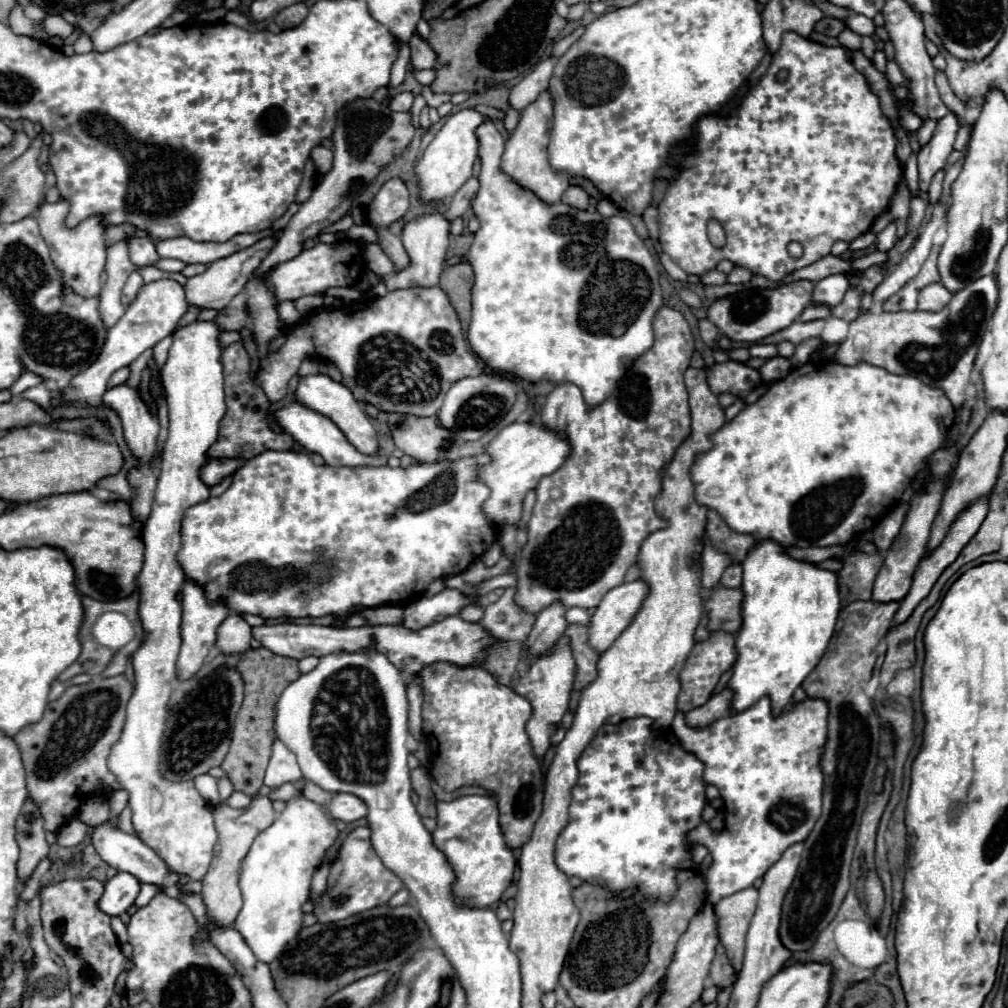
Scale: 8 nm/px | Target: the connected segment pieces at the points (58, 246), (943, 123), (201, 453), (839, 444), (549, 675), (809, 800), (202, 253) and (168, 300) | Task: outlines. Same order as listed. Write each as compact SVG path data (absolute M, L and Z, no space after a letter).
M57 200L57 202L45 202L39 212L35 214L39 222L39 230L43 240L49 246L51 258L55 266L63 272L65 284L69 284L77 294L81 296L95 296L103 288L103 270L107 260L107 244L105 244L105 230L103 216L89 216L87 220L79 222L75 228L65 226L65 218L69 214L69 202Z
M949 112L945 118L941 118L937 122L937 128L935 128L935 134L933 134L931 142L921 148L921 152L917 156L919 158L921 190L927 190L933 174L947 166L947 158L953 150L953 142L957 138L959 126L961 126L961 120L953 112Z
M195 320L173 334L173 344L169 348L169 358L161 368L161 384L165 390L165 400L169 406L169 436L161 456L161 474L155 490L153 510L143 526L143 544L145 544L145 560L139 572L139 594L141 594L141 622L147 632L145 642L133 654L133 670L135 670L135 690L127 706L127 722L119 742L113 746L109 756L109 770L121 782L121 788L129 792L129 808L133 810L133 826L139 832L139 838L151 846L167 866L193 880L203 880L207 868L211 864L211 852L215 846L215 822L213 812L207 800L195 790L193 782L167 782L159 774L159 752L161 752L161 736L167 718L167 702L173 690L173 682L177 678L177 654L181 646L181 602L177 600L177 592L185 582L185 572L177 560L181 548L181 520L185 510L209 498L209 486L203 484L199 476L199 468L207 464L207 450L219 438L219 422L225 416L225 392L223 392L223 364L219 356L223 354L223 346L219 342L221 328L215 320Z
M807 362L799 368L793 368L791 374L779 382L775 382L765 396L761 396L755 404L745 406L729 424L725 424L719 432L711 436L713 448L705 454L699 454L691 472L695 482L695 500L711 510L715 510L731 530L741 534L757 534L753 538L765 540L771 538L785 548L799 546L835 546L835 544L847 544L857 534L865 534L873 530L883 516L891 510L889 506L895 506L905 488L915 480L915 476L927 466L927 458L937 452L943 446L945 432L953 424L953 404L947 400L945 392L941 388L931 388L929 384L923 384L915 376L897 376L883 368L871 366L871 364L857 364L857 366L843 366L839 362Z
M561 638L557 646L553 646L545 656L539 656L531 664L529 674L515 686L515 692L531 700L531 706L533 706L533 716L527 722L527 734L531 738L531 748L539 760L543 760L543 756L551 748L551 736L555 728L559 726L563 714L567 712L573 680L575 680L575 660L571 656L567 640Z
M763 696L751 708L743 712L731 712L723 720L715 720L707 728L687 728L685 714L677 712L671 724L675 736L687 752L693 752L703 764L703 780L719 788L725 800L725 830L713 834L711 830L699 828L689 836L691 846L703 844L709 848L713 856L713 864L705 874L707 882L707 900L715 904L717 900L731 896L743 888L749 888L757 878L761 878L779 856L797 842L803 842L815 820L819 820L821 812L821 796L823 796L823 770L821 756L827 744L827 700L811 700L793 702L789 710L773 716L769 696Z
M257 232L257 234L237 234L227 242L195 242L187 236L179 238L169 238L157 242L157 252L161 258L177 258L183 260L185 264L211 264L215 260L227 258L243 248L253 246L261 238L265 238L267 232Z
M161 278L155 282L143 284L141 290L137 292L137 298L129 304L129 308L121 316L121 320L113 328L109 328L109 334L107 334L107 340L105 340L105 346L103 346L99 358L87 370L83 370L81 374L77 374L71 380L71 388L67 386L63 390L61 400L69 400L69 402L75 402L81 406L85 406L85 404L99 406L101 396L107 390L107 382L109 382L111 374L123 366L129 366L147 348L153 348L159 340L173 334L175 328L179 326L179 320L187 312L187 308L189 308L189 304L185 298L185 290L179 282L175 282L171 278Z

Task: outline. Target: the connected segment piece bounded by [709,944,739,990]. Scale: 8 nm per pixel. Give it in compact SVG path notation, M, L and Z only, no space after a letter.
M719 944L717 946L717 956L711 964L711 984L717 986L719 990L723 988L729 988L735 984L735 980L739 978L739 972L733 968L731 960L725 956L725 948Z

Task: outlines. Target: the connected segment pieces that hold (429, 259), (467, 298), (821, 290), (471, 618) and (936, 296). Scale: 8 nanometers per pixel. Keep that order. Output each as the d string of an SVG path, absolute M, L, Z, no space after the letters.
M439 210L417 216L411 222L407 222L407 226L403 228L401 240L411 258L411 266L385 278L387 288L395 290L395 288L409 288L409 286L435 286L439 282L439 274L445 266L445 252L449 246L449 228L451 228L451 222Z
M467 260L447 266L441 274L439 286L447 292L451 304L457 310L457 316L463 324L463 330L469 326L471 320L471 288L473 288L473 268Z
M833 274L815 284L813 290L813 304L827 304L827 306L837 306L845 292L849 290L849 278L845 274Z
M469 604L469 606L465 606L461 612L459 612L459 616L463 618L463 620L467 620L467 622L479 622L481 618L483 618L483 606L477 606L477 604Z
M929 284L919 294L919 310L937 312L951 300L951 296L953 294L947 292L947 288L943 288L943 284Z

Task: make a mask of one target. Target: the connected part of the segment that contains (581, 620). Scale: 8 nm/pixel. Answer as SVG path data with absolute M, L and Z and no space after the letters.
M579 606L569 608L567 614L565 614L565 618L567 618L569 624L589 624L589 620L591 620L589 614L587 614L587 610L585 608L579 608Z

